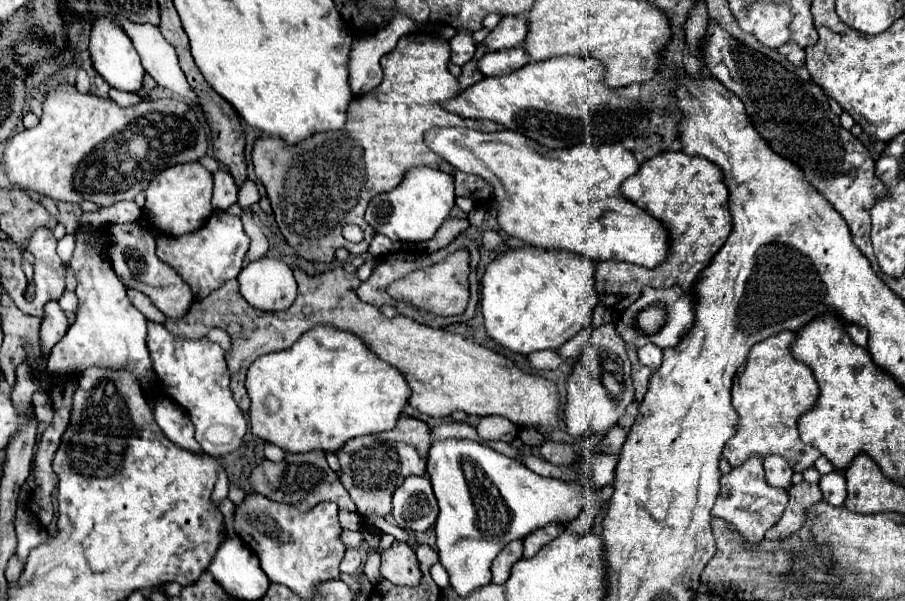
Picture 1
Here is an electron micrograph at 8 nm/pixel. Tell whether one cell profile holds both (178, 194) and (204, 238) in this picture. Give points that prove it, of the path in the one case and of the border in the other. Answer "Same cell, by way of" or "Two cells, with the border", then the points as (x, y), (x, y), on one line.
Two cells, with the border (146, 224), (155, 226), (156, 230), (159, 230), (162, 234), (178, 237), (202, 228), (214, 210)

